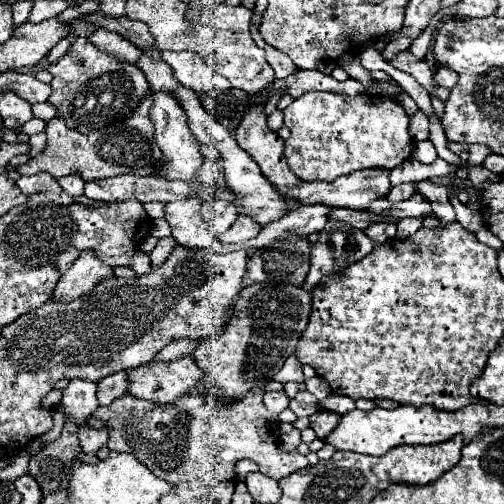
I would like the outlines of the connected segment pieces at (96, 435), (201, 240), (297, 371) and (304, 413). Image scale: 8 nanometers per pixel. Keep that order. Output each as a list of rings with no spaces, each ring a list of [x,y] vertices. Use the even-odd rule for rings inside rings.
[[[87,427],[87,429],[79,429],[79,441],[81,441],[81,449],[87,453],[87,455],[95,455],[97,449],[101,445],[107,443],[107,429],[101,427]]]
[[[195,197],[187,201],[173,201],[165,205],[165,219],[171,225],[173,239],[179,247],[187,249],[207,249],[211,253],[229,253],[235,251],[237,245],[223,245],[219,237],[215,237],[201,219],[201,203]]]
[[[291,355],[287,361],[285,361],[285,365],[281,367],[281,371],[275,375],[275,381],[283,381],[283,383],[287,383],[287,381],[297,381],[297,383],[303,383],[303,365],[297,361],[297,357],[295,355]]]
[[[299,391],[299,393],[291,399],[289,409],[291,409],[297,417],[309,417],[309,415],[313,415],[313,413],[319,411],[315,395],[309,393],[309,391]]]

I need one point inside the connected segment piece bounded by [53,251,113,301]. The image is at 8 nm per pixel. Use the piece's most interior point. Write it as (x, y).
(87, 271)

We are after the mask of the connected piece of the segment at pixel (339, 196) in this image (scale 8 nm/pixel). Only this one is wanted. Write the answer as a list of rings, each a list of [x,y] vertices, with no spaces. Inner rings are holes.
[[[367,169],[367,171],[355,171],[351,175],[343,175],[337,177],[337,181],[313,181],[313,183],[301,183],[295,189],[287,191],[287,197],[295,197],[295,201],[303,203],[303,205],[315,205],[315,203],[325,203],[329,207],[349,207],[349,209],[357,209],[363,211],[367,203],[385,197],[391,189],[389,183],[389,171],[385,169]]]

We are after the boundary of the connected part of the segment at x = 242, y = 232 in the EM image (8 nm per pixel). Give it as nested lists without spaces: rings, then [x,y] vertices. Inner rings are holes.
[[[239,213],[235,225],[231,225],[231,229],[221,235],[221,241],[223,243],[241,243],[241,241],[257,237],[259,231],[261,231],[261,225],[257,221],[253,221],[245,213]]]

